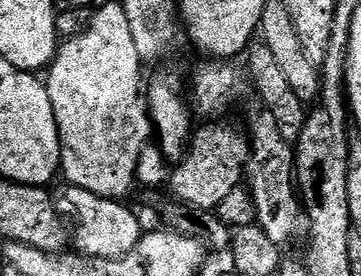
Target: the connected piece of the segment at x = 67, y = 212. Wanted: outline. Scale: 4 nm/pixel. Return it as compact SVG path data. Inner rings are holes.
M66 188L66 193L62 195L61 201L56 202L57 212L61 214L64 224L71 230L71 241L75 246L76 252L85 254L89 257L98 257L99 259L118 260L120 257L128 255L140 240L143 230L137 221L137 214L131 208L128 209L125 203L117 199L107 197L96 197L86 189Z

